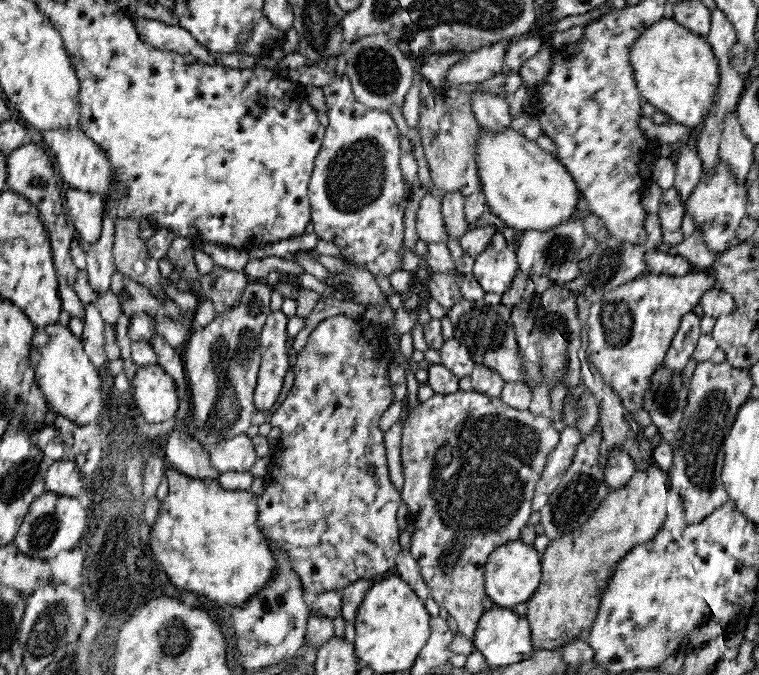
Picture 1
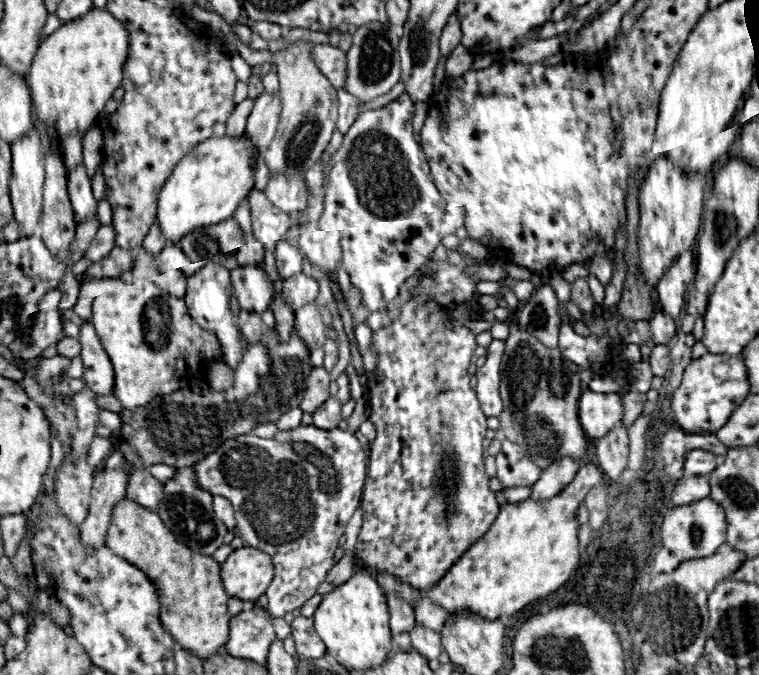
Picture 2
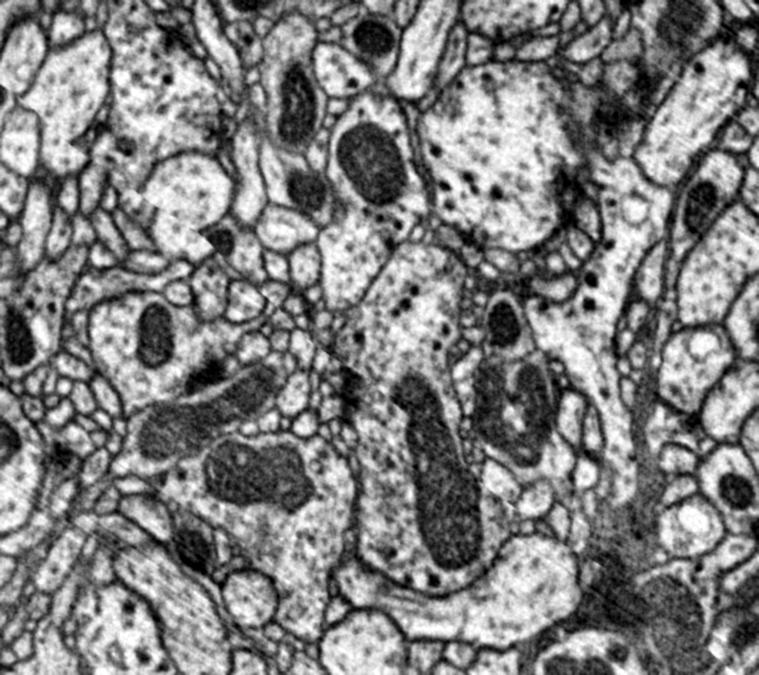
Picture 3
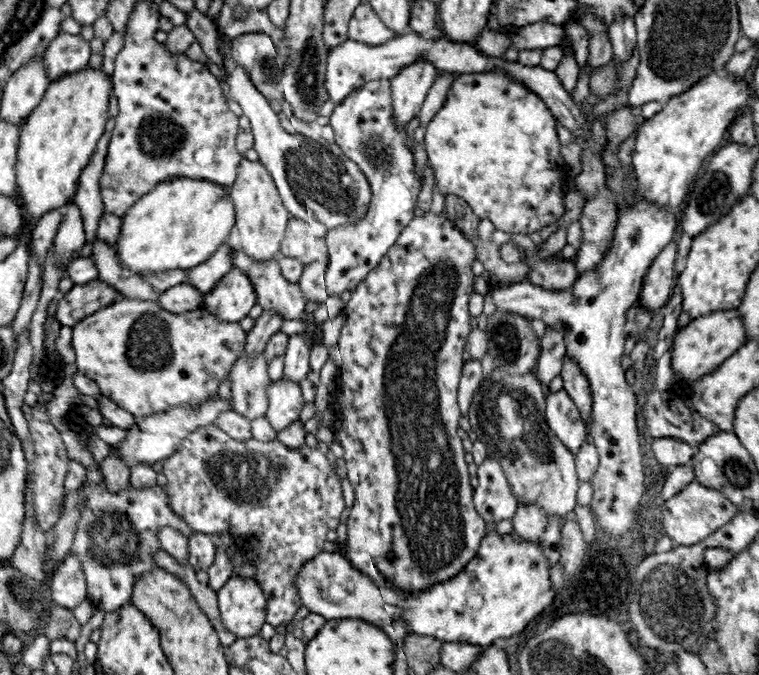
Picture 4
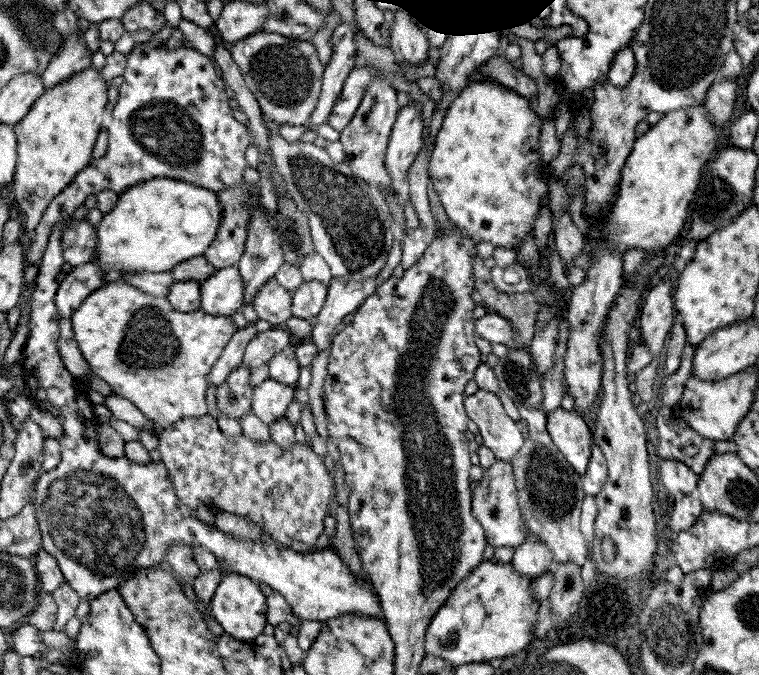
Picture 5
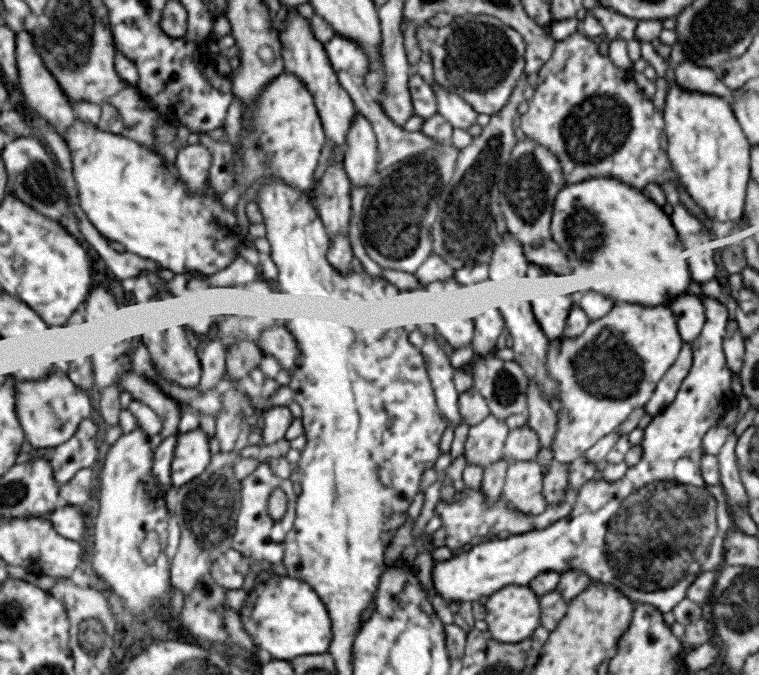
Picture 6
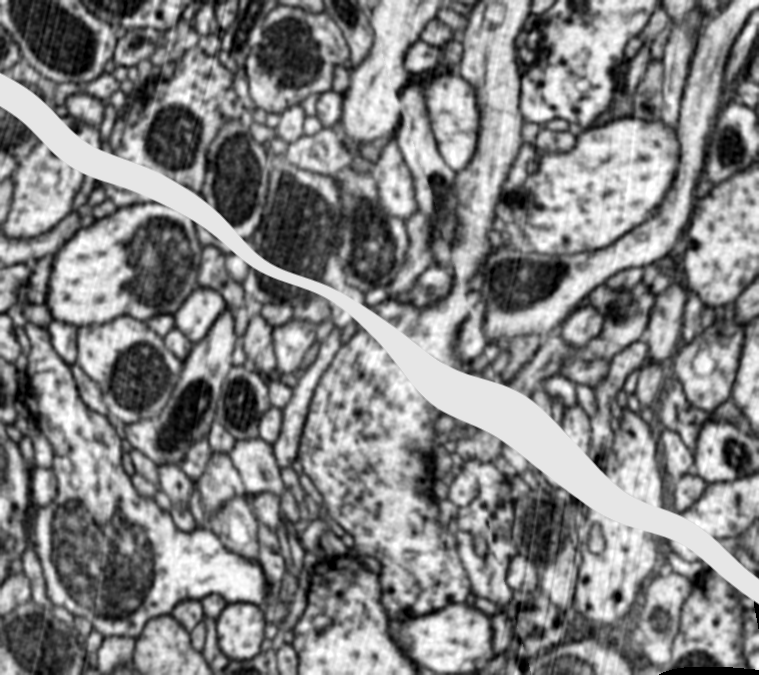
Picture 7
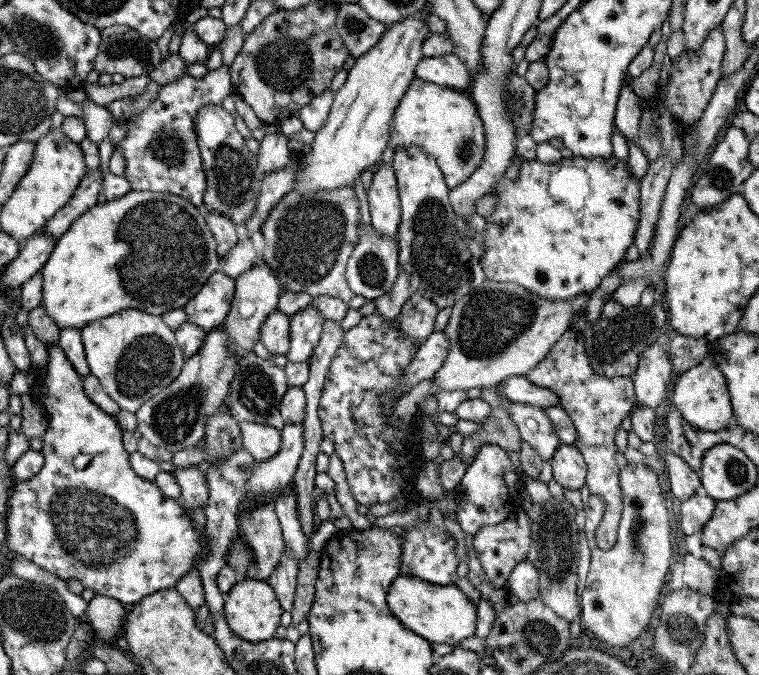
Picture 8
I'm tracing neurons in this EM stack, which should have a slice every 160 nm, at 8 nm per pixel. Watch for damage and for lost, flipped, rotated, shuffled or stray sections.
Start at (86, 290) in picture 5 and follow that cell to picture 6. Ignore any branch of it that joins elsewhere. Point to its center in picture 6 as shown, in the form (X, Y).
(689, 312)

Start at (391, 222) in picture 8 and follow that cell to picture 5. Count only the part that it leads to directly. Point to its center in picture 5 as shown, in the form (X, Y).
(403, 145)

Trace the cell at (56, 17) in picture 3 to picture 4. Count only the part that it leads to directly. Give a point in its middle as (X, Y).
(67, 53)

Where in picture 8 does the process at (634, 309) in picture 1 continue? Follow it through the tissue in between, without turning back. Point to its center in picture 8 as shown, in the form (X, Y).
(134, 355)

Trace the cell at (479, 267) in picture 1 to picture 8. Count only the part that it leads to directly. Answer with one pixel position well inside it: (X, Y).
(209, 307)

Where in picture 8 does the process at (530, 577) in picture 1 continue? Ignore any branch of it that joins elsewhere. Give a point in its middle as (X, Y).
(251, 610)

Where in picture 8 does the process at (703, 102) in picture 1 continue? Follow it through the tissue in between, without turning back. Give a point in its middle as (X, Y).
(57, 168)

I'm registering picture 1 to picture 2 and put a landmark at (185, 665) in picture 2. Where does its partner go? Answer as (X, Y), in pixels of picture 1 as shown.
(577, 667)

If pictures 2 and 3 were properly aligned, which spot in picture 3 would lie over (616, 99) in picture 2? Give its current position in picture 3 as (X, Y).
(618, 104)

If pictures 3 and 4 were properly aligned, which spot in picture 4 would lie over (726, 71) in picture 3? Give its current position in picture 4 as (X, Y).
(736, 74)

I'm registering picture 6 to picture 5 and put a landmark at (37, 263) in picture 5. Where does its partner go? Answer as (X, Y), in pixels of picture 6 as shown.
(718, 272)

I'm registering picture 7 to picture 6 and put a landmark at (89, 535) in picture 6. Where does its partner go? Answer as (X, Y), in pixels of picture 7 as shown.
(666, 503)

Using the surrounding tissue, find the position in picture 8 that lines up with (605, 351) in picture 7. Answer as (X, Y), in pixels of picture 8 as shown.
(594, 382)

